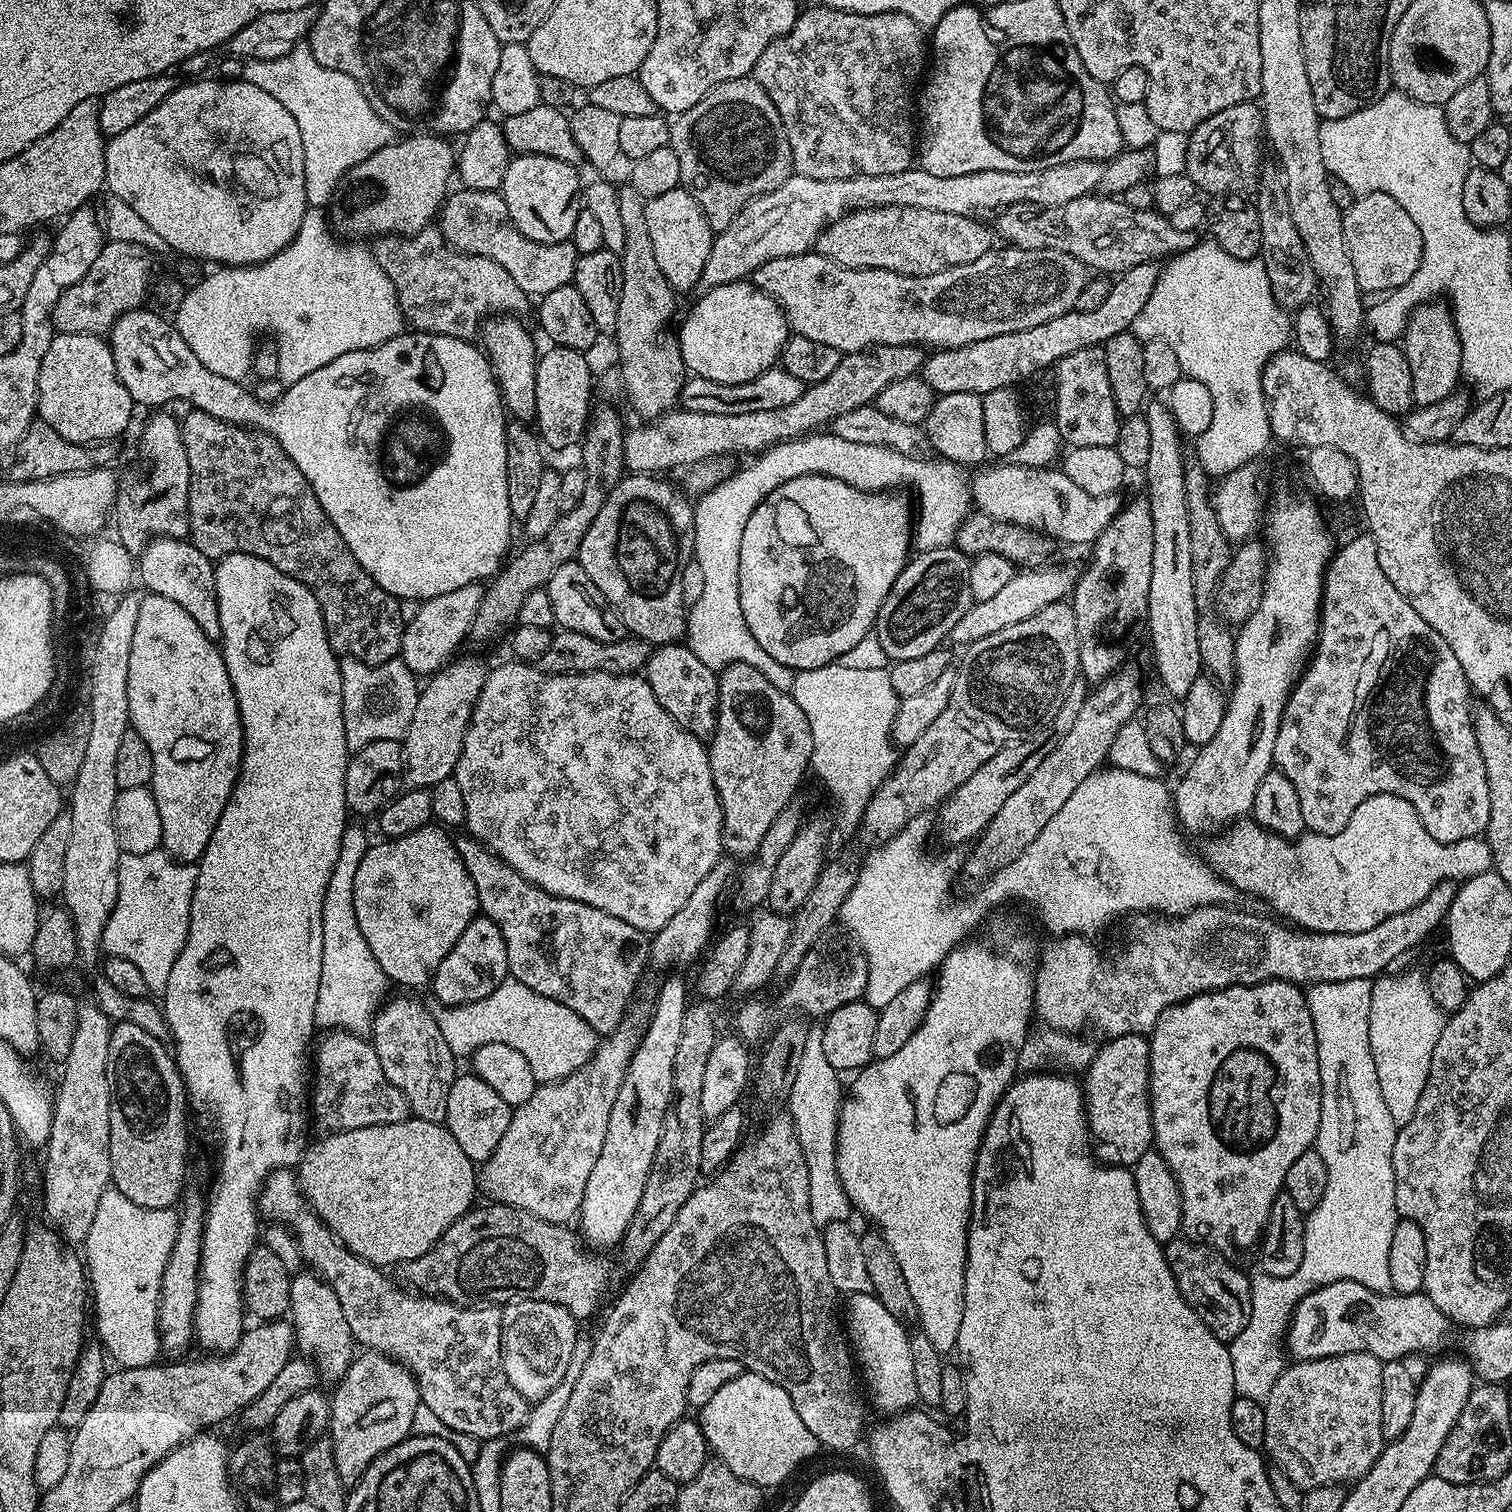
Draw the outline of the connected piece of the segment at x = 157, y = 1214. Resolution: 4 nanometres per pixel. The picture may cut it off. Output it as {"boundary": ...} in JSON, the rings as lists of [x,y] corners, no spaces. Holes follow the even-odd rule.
{"boundary":[[[109,1186],[98,1201],[98,1211],[82,1241],[83,1259],[94,1305],[94,1324],[99,1343],[122,1368],[155,1364],[161,1359],[158,1306],[162,1274],[174,1238],[178,1238],[177,1209],[138,1206],[118,1189]],[[96,1312],[96,1316],[95,1316]]]}

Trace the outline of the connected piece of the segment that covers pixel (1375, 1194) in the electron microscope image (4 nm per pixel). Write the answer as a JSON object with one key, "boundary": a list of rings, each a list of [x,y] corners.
{"boundary":[[[1354,978],[1338,982],[1322,982],[1307,989],[1308,1009],[1314,1022],[1314,1034],[1318,1046],[1318,1070],[1320,1071],[1320,1101],[1322,1114],[1316,1135],[1315,1150],[1326,1162],[1326,1194],[1314,1211],[1307,1213],[1304,1222],[1304,1249],[1302,1263],[1294,1274],[1286,1278],[1274,1278],[1263,1274],[1251,1277],[1250,1322],[1246,1322],[1242,1334],[1228,1344],[1230,1362],[1234,1362],[1234,1386],[1237,1396],[1264,1401],[1270,1398],[1270,1390],[1286,1367],[1286,1333],[1292,1311],[1306,1294],[1326,1286],[1330,1282],[1349,1280],[1358,1282],[1375,1292],[1392,1292],[1390,1286],[1390,1238],[1394,1238],[1397,1222],[1394,1202],[1394,1142],[1398,1125],[1390,1118],[1382,1090],[1378,1086],[1378,1070],[1374,1070],[1374,1054],[1370,1050],[1370,1002],[1372,980]]]}

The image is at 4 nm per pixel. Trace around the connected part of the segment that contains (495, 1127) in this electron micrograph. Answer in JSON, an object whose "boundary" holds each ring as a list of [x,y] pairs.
{"boundary":[[[474,1074],[467,1075],[457,1075],[456,1081],[450,1086],[450,1094],[446,1098],[446,1127],[450,1134],[454,1134],[454,1138],[458,1138],[458,1146],[466,1150],[473,1162],[483,1162],[492,1157],[498,1142],[502,1142],[514,1108],[491,1086],[486,1086],[482,1078]]]}

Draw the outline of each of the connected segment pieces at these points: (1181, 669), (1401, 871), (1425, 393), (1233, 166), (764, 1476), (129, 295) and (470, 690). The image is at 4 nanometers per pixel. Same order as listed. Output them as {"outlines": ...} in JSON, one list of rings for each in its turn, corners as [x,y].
{"outlines":[[[[1149,403],[1142,414],[1146,418],[1146,427],[1150,430],[1150,454],[1142,470],[1150,518],[1154,521],[1154,566],[1150,570],[1150,594],[1148,595],[1148,636],[1152,639],[1152,656],[1156,659],[1156,676],[1160,684],[1176,698],[1182,698],[1190,686],[1202,675],[1200,651],[1198,650],[1198,615],[1196,616],[1196,587],[1192,577],[1192,559],[1190,558],[1190,514],[1186,514],[1186,484],[1184,470],[1184,448],[1180,445],[1182,433],[1170,414],[1167,403]]],[[[1374,794],[1366,798],[1366,802],[1350,814],[1350,822],[1346,822],[1338,834],[1327,836],[1305,831],[1295,838],[1285,838],[1266,831],[1251,818],[1241,818],[1212,839],[1216,838],[1209,842],[1206,855],[1207,863],[1215,872],[1237,893],[1244,895],[1245,892],[1248,896],[1265,900],[1277,917],[1306,932],[1358,934],[1362,930],[1374,930],[1378,922],[1386,922],[1386,918],[1394,914],[1418,906],[1428,897],[1430,890],[1444,880],[1463,882],[1493,867],[1487,839],[1475,836],[1453,844],[1438,842],[1438,838],[1432,837],[1430,830],[1422,826],[1418,810],[1414,810],[1406,798],[1394,794]]],[[[1421,306],[1409,316],[1408,325],[1402,337],[1404,356],[1410,365],[1413,379],[1411,386],[1413,403],[1417,407],[1433,405],[1457,391],[1456,383],[1462,380],[1462,346],[1456,324],[1452,320],[1452,309]]],[[[1243,100],[1234,106],[1226,106],[1226,110],[1210,114],[1206,122],[1187,133],[1185,173],[1196,183],[1201,193],[1208,192],[1212,196],[1248,194],[1252,187],[1257,187],[1262,176],[1262,168],[1259,168],[1260,142],[1262,144],[1264,135],[1263,114],[1259,103]]],[[[744,1370],[738,1378],[734,1378],[734,1382],[726,1382],[726,1386],[722,1386],[722,1390],[718,1390],[718,1394],[714,1394],[714,1398],[710,1398],[710,1402],[699,1409],[698,1423],[715,1459],[730,1466],[738,1478],[749,1480],[764,1490],[782,1483],[803,1460],[810,1459],[818,1451],[814,1434],[810,1434],[802,1418],[798,1418],[798,1410],[794,1410],[790,1394],[786,1394],[782,1386],[762,1378],[756,1372]]],[[[109,239],[105,243],[102,254],[98,254],[98,258],[94,261],[94,266],[90,266],[90,270],[86,270],[84,277],[74,286],[65,290],[62,298],[58,298],[58,302],[52,311],[53,329],[57,333],[86,334],[87,336],[111,333],[114,322],[119,316],[141,307],[147,301],[144,299],[150,296],[148,283],[152,280],[152,256],[148,252],[151,251],[145,245]]],[[[453,659],[440,671],[433,672],[420,689],[418,706],[414,710],[413,720],[410,721],[410,730],[402,741],[402,780],[408,788],[429,789],[442,782],[442,778],[455,773],[468,723],[472,720],[472,711],[489,673],[489,669],[483,668],[476,660],[460,659]]]]}

